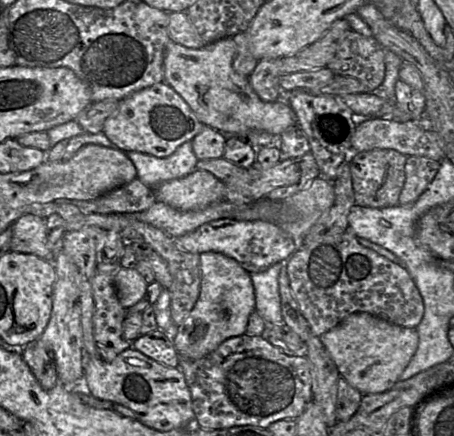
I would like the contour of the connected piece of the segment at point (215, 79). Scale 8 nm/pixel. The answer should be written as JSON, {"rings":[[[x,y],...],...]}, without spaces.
{"rings":[[[233,37],[220,39],[198,49],[188,48],[170,40],[164,54],[164,81],[184,99],[204,125],[226,136],[244,138],[250,131],[265,131],[281,136],[286,130],[297,126],[295,112],[287,100],[281,98],[274,102],[263,101],[252,89],[249,78],[234,69],[236,54],[237,45]]]}

